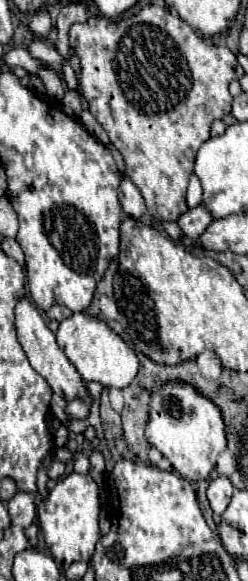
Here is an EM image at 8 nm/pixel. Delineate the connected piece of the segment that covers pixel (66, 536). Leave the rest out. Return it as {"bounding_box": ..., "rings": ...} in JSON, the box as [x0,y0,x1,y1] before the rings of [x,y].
{"bounding_box":[38,473,100,565],"rings":[[[68,473],[64,475],[48,493],[46,499],[38,505],[38,523],[44,535],[46,545],[54,559],[70,565],[74,561],[90,561],[94,547],[100,539],[98,515],[100,515],[100,489],[90,473]]]}

